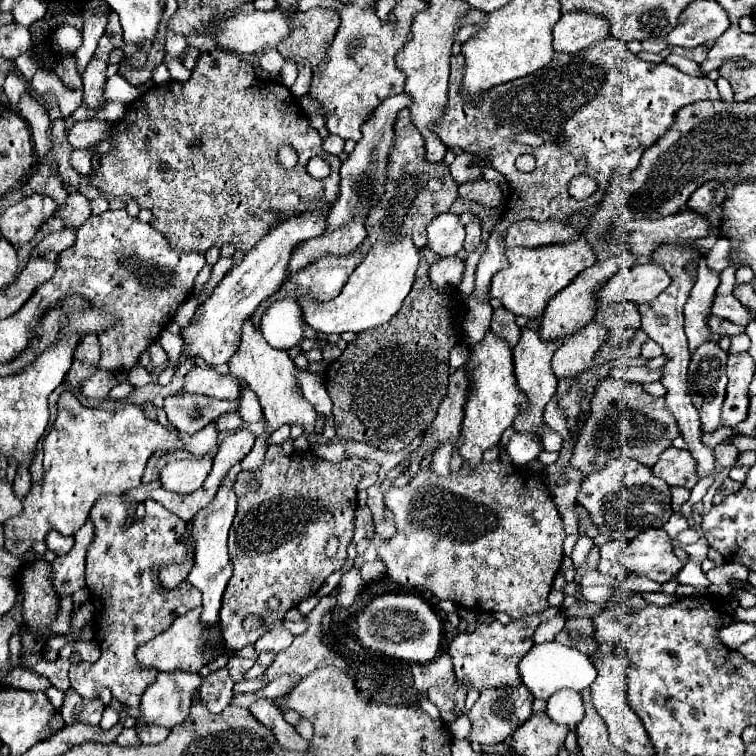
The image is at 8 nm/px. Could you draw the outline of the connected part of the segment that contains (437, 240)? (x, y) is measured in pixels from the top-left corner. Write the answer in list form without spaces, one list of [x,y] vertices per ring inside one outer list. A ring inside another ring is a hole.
[[[444,212],[428,224],[428,248],[440,256],[454,256],[462,250],[464,226],[458,214]]]

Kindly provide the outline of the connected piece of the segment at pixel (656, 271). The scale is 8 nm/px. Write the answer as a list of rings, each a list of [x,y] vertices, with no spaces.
[[[658,264],[622,268],[600,288],[600,308],[610,302],[632,302],[636,306],[652,302],[668,284],[670,276]]]

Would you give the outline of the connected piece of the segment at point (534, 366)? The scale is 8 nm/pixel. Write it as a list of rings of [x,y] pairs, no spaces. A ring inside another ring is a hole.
[[[522,328],[522,336],[518,340],[518,344],[514,346],[514,364],[516,364],[516,380],[520,390],[526,392],[528,396],[528,410],[522,410],[522,416],[518,416],[518,420],[514,422],[514,430],[518,432],[530,432],[534,434],[538,440],[538,430],[544,426],[544,406],[554,398],[556,394],[556,384],[558,378],[552,372],[550,360],[556,352],[556,348],[560,348],[560,344],[564,344],[564,340],[540,340],[540,332],[532,330],[532,328]]]

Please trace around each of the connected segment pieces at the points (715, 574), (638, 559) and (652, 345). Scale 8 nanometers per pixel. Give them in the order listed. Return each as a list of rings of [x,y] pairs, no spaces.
[[[722,564],[718,568],[712,568],[706,578],[710,584],[730,584],[730,582],[746,582],[748,578],[748,568],[740,564]]]
[[[650,528],[638,534],[626,550],[618,554],[618,562],[632,574],[648,576],[660,584],[672,580],[684,566],[674,554],[672,540],[662,528]]]
[[[646,340],[644,344],[642,344],[642,358],[644,360],[650,360],[650,358],[656,358],[656,356],[660,356],[662,354],[662,348],[660,348],[660,344],[656,344],[654,340]]]

